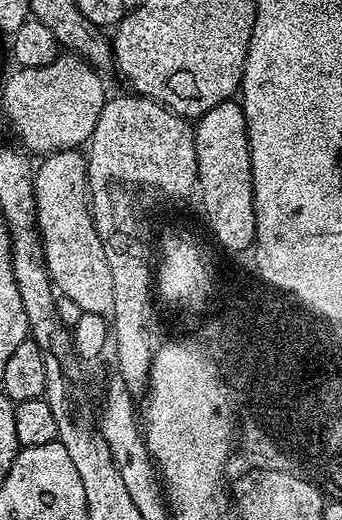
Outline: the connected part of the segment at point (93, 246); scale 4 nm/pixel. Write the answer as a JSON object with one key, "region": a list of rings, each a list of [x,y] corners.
{"region":[[[80,150],[51,153],[48,168],[37,167],[36,178],[36,218],[44,238],[44,254],[48,257],[53,281],[64,284],[63,295],[81,307],[83,312],[93,312],[102,317],[111,315],[114,306],[114,278],[110,274],[110,253],[100,241],[101,229],[92,218],[90,193],[88,190],[88,162]]]}

